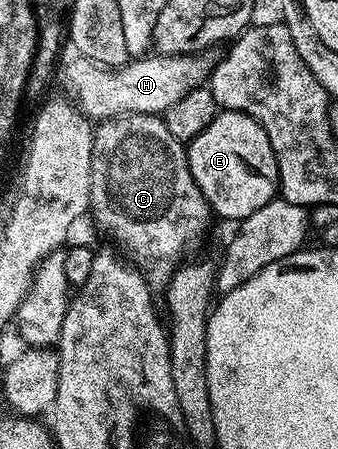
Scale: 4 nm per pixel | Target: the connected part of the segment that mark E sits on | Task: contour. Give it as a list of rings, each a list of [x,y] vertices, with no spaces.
[[[219,111],[212,123],[186,145],[186,158],[192,179],[196,179],[196,187],[200,187],[211,210],[233,223],[241,223],[252,211],[260,211],[279,196],[272,143],[268,143],[264,127],[246,113]]]

